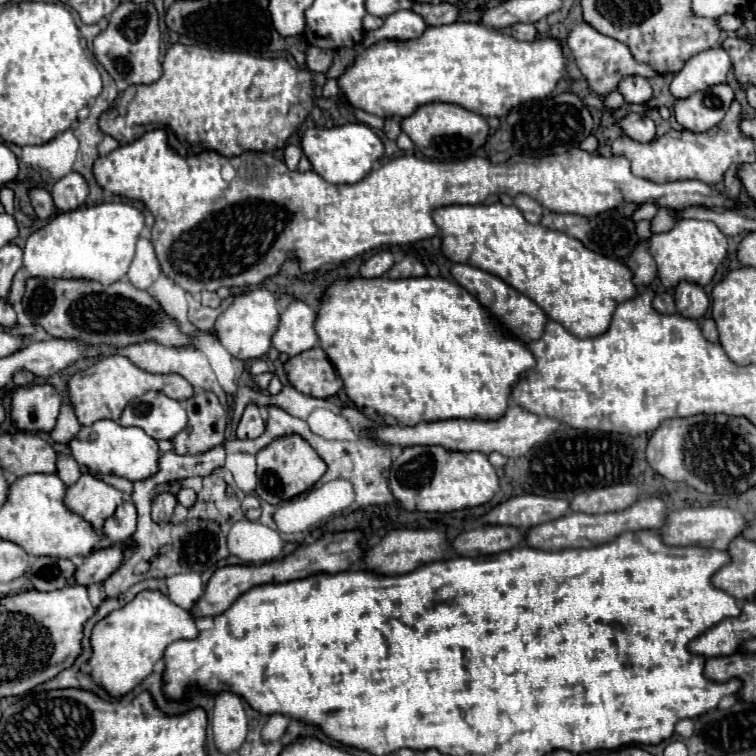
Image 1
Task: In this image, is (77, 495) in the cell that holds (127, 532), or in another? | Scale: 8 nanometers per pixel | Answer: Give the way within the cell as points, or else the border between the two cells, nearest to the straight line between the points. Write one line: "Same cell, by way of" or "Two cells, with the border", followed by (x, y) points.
Two cells, with the border (101, 529), (103, 528), (104, 522), (116, 511), (116, 508), (118, 508), (118, 506), (121, 506), (127, 499)

